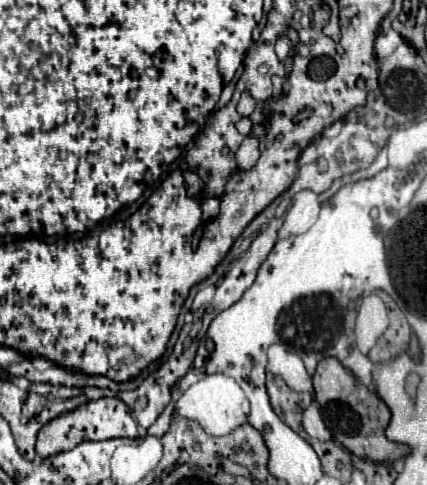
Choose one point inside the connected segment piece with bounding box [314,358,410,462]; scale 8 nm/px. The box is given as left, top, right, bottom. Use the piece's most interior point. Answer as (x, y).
(344, 403)

